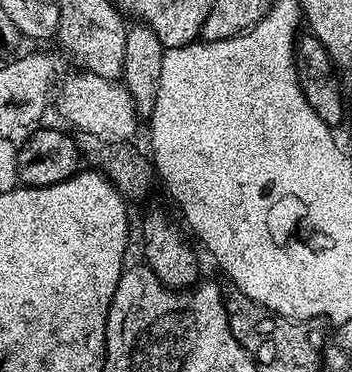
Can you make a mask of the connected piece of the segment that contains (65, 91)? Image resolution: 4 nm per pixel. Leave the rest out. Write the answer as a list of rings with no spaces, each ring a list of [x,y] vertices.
[[[85,72],[74,73],[78,74],[71,78],[63,77],[57,87],[56,106],[58,102],[59,116],[82,134],[91,134],[105,142],[130,142],[138,130],[140,119],[132,104],[132,96],[121,81]]]

